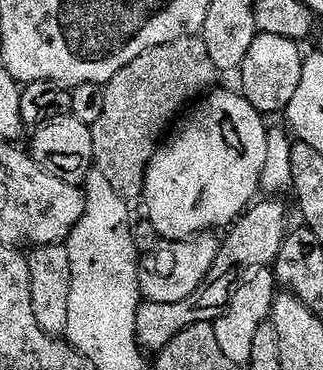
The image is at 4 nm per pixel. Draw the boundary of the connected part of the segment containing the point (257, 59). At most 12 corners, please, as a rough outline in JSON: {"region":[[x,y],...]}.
{"region":[[256,34],[239,70],[260,114],[291,107],[305,58],[296,40]]}

